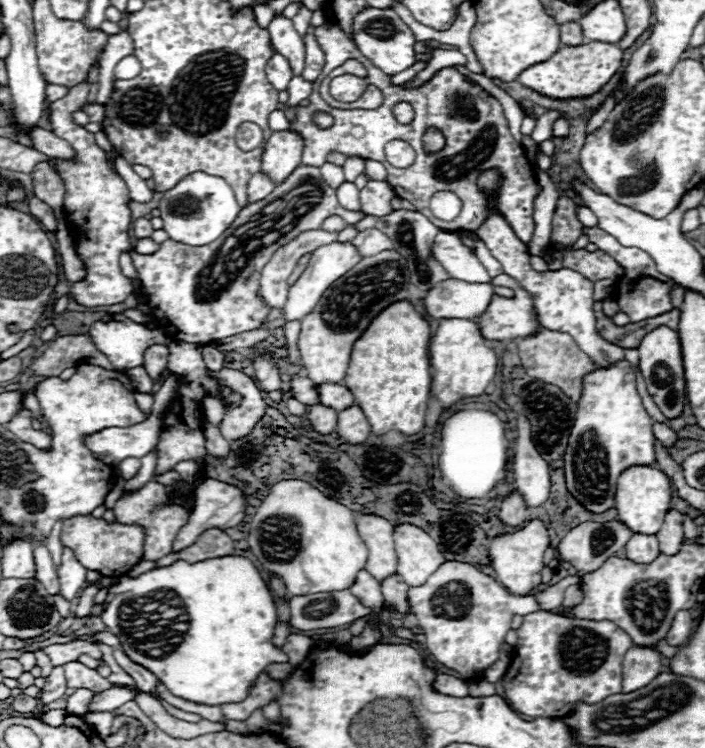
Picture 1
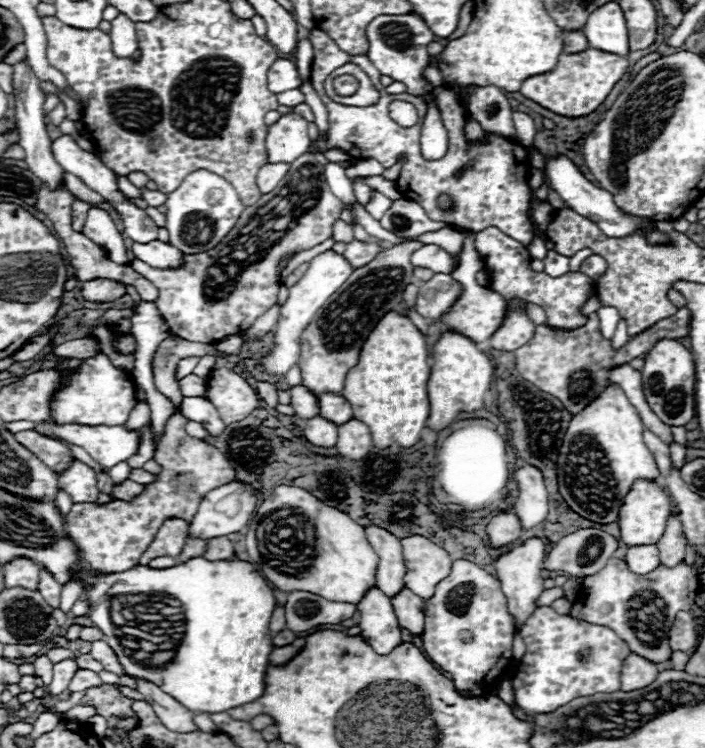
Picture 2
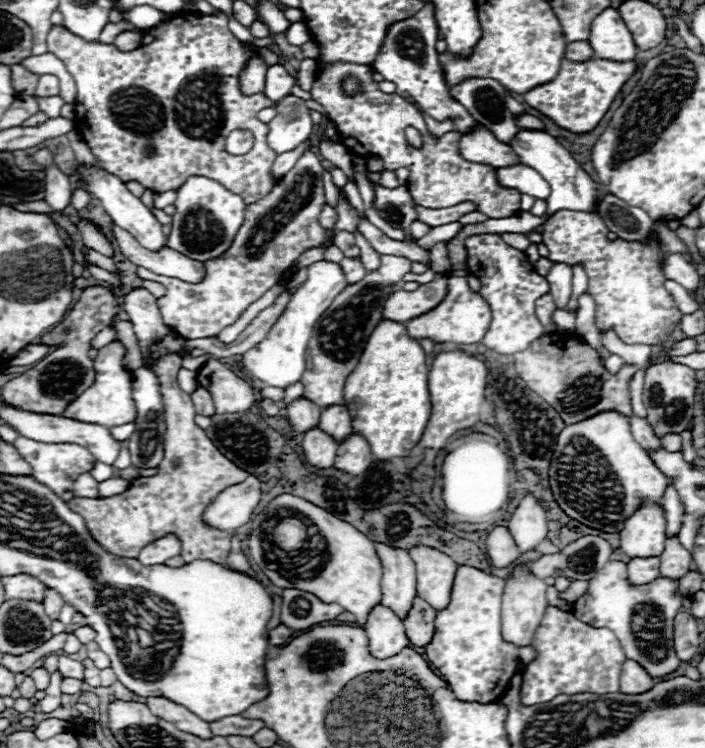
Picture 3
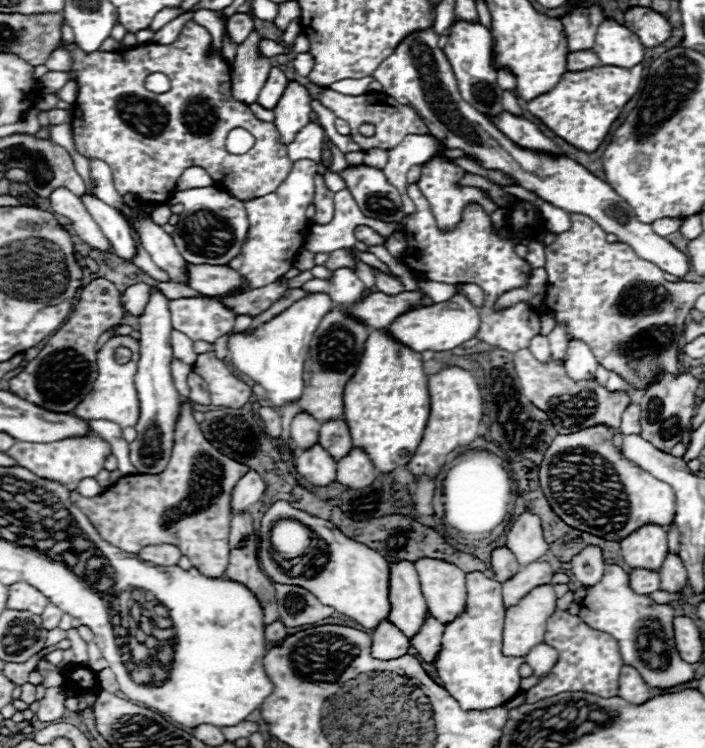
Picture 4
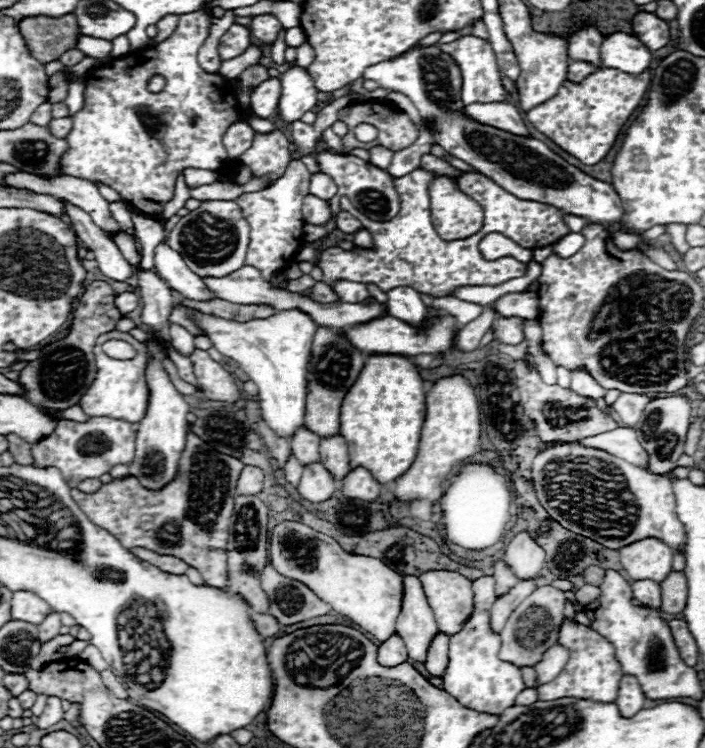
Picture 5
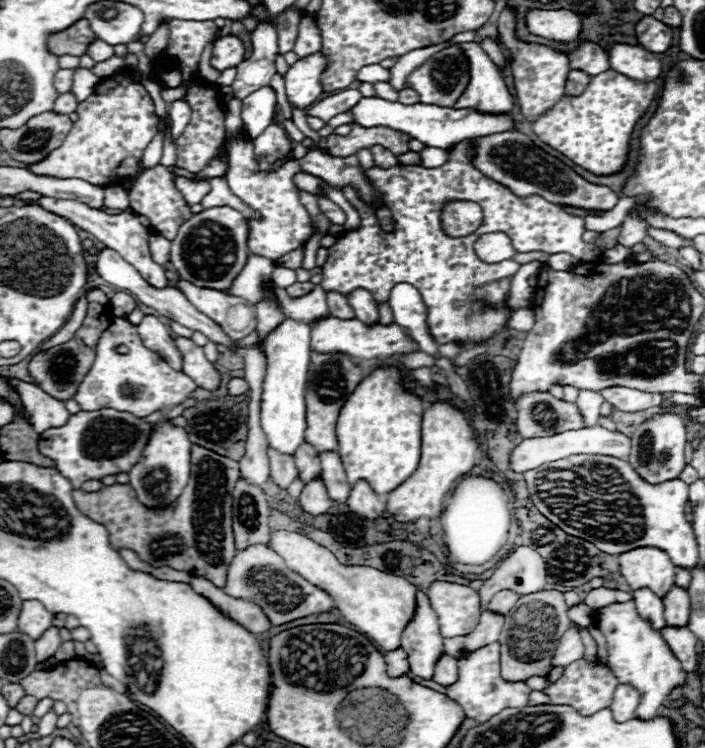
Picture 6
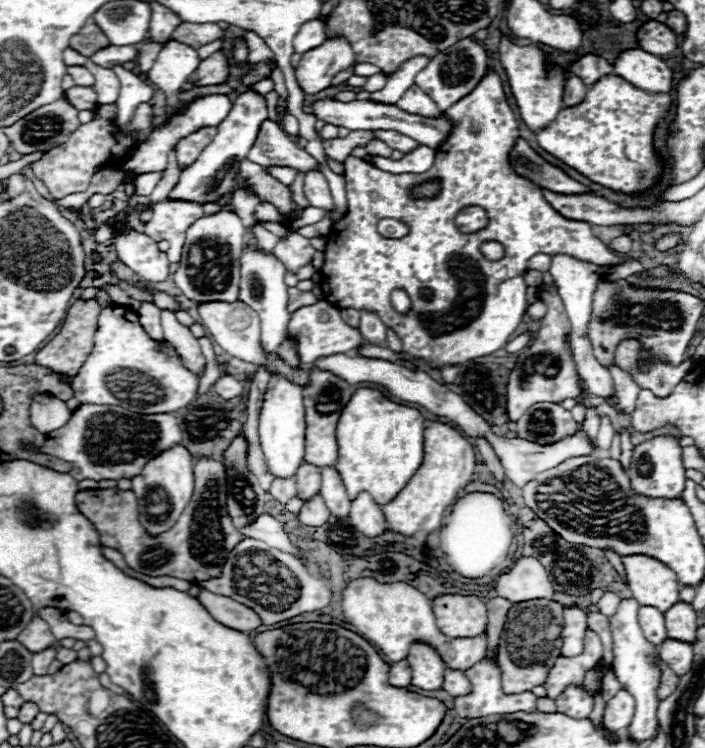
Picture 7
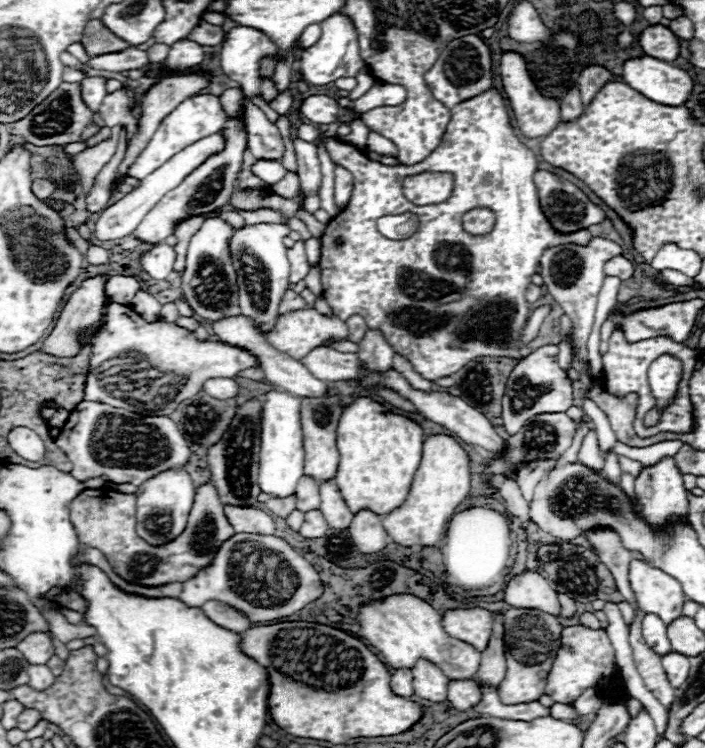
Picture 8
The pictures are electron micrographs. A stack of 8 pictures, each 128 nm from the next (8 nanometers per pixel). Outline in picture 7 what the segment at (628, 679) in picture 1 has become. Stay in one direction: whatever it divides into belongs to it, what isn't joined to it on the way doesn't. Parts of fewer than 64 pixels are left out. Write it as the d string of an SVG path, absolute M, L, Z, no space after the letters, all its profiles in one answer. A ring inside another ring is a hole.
M620 690L614 698L606 702L604 728L608 732L622 732L630 726L632 716L634 716L634 698L626 690Z

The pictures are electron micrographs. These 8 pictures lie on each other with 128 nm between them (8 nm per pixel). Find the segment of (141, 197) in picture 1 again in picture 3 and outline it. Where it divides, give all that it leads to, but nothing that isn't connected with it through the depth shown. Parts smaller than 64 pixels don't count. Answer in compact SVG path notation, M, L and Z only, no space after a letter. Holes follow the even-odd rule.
M174 190L164 192L164 194L162 194L162 192L156 192L156 194L154 194L154 206L162 210L162 208L170 206L170 204L174 202L174 198L176 198L176 192L174 192Z

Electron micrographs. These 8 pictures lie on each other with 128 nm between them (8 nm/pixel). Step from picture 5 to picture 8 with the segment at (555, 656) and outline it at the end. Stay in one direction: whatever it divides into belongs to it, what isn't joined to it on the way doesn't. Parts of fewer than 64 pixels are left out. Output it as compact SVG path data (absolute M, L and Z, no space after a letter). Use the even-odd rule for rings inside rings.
M559 594L558 600L561 606L560 616L563 618L574 616L574 612L576 612L576 602L574 602L568 594Z

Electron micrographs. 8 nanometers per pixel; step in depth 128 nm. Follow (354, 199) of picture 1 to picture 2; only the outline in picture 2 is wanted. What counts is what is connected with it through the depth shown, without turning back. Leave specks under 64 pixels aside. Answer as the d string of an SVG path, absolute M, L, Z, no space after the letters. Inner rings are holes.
M356 202L354 212L356 212L356 216L358 216L360 224L364 226L364 230L366 230L372 238L378 238L378 240L384 240L384 242L390 242L390 244L393 245L409 241L396 236L396 234L392 234L392 232L388 232L388 230L384 230L384 228L380 226L380 222L376 222L376 220L374 220L366 210L364 210L364 206L362 206L362 204L358 204L358 202Z

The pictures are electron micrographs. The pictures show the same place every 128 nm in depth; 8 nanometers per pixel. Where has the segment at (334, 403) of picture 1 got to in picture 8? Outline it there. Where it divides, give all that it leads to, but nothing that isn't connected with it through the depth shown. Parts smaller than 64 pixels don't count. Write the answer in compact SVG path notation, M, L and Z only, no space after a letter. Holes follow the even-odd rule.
M326 482L320 486L320 498L322 506L320 512L326 516L326 522L334 530L348 530L352 524L352 512L348 510L340 490L334 486L334 482Z

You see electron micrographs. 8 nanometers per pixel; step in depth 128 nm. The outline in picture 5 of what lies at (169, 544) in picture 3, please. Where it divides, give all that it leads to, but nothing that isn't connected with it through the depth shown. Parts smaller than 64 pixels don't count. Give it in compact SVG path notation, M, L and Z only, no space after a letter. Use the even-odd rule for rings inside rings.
M132 548L130 552L132 552L136 558L140 558L140 560L144 560L144 562L160 568L162 572L176 574L176 576L180 576L180 574L186 572L186 562L182 562L182 560L178 560L178 558L166 558L166 556L148 552L148 550L144 550L144 548Z

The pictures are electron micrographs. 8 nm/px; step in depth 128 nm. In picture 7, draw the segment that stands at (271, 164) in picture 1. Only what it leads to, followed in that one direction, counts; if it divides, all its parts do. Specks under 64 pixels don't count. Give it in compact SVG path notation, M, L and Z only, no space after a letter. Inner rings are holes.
M344 36L328 38L324 44L302 54L300 64L296 66L296 78L306 94L316 94L332 86L332 78L354 66L354 62L356 54Z

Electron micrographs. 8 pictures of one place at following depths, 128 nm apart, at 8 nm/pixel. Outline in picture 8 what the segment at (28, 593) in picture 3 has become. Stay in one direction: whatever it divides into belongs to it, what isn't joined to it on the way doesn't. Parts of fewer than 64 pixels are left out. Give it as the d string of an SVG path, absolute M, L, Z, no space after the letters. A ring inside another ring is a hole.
M30 634L16 646L30 664L46 664L54 656L52 638L48 634Z

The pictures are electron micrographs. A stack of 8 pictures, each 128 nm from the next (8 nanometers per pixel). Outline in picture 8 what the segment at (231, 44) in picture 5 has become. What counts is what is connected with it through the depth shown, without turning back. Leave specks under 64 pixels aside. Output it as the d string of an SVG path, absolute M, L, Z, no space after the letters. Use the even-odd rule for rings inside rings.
M194 74L194 76L172 76L172 78L164 78L164 80L158 80L144 96L142 96L142 100L140 100L140 118L138 118L138 130L136 130L136 134L132 136L132 140L128 142L128 150L126 150L126 156L124 156L124 160L122 160L122 164L118 166L118 172L116 172L116 182L114 182L114 190L118 190L128 178L130 178L130 174L128 174L128 170L130 170L130 166L134 164L134 160L140 156L140 152L146 148L146 142L150 142L150 138L152 138L152 134L156 132L156 128L158 128L158 124L162 122L162 118L166 116L166 114L170 114L180 102L184 102L186 98L190 98L190 96L194 96L194 94L198 94L202 88L206 88L208 86L208 80L210 80L210 76L208 74Z

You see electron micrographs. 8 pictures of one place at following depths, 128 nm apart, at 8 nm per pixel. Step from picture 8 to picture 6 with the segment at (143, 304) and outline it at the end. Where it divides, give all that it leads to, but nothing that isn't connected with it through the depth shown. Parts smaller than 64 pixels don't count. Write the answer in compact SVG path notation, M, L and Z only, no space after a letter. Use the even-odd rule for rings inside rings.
M146 314L142 318L142 322L138 324L138 334L146 348L162 354L162 358L166 358L166 362L170 362L170 366L174 366L174 370L182 370L182 356L178 354L170 332L160 322L160 318Z

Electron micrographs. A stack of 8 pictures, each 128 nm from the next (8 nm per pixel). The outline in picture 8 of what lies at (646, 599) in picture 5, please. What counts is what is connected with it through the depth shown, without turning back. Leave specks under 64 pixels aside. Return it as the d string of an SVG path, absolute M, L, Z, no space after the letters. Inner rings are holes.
M646 614L642 620L642 636L646 644L658 654L664 656L670 652L670 640L666 636L666 624L656 614Z

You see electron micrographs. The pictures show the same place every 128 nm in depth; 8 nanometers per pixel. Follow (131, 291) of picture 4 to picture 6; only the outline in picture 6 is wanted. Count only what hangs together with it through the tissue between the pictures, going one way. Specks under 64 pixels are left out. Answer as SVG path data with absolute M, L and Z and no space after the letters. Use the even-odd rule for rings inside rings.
M118 292L110 298L110 312L114 316L128 316L134 308L136 308L136 300L126 292Z

